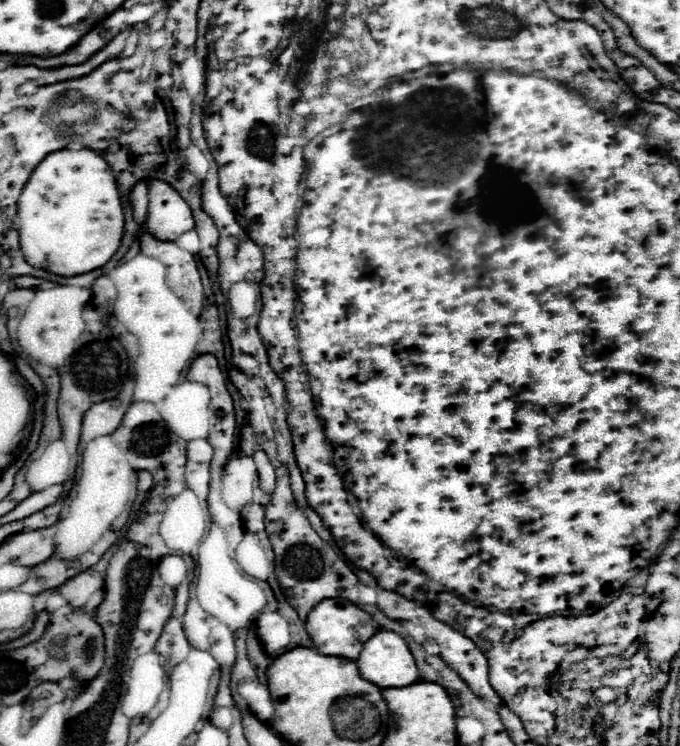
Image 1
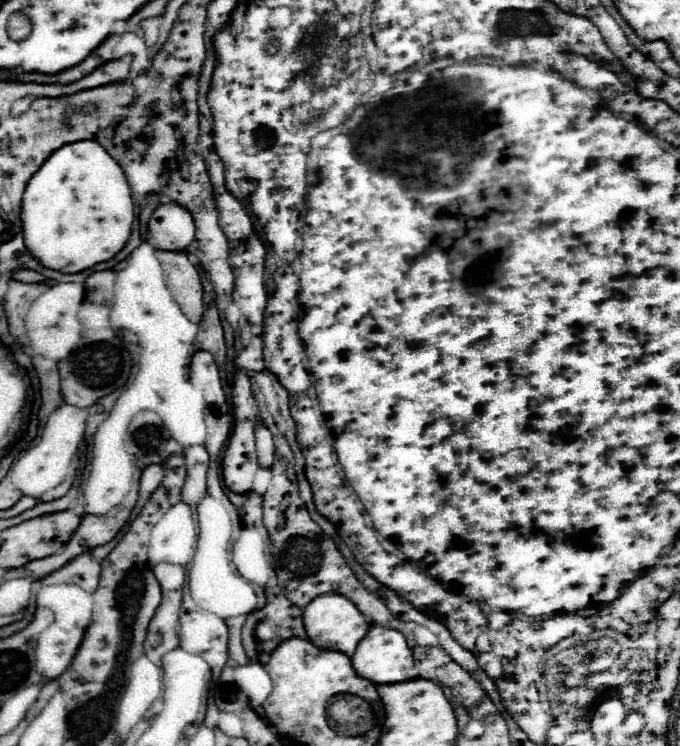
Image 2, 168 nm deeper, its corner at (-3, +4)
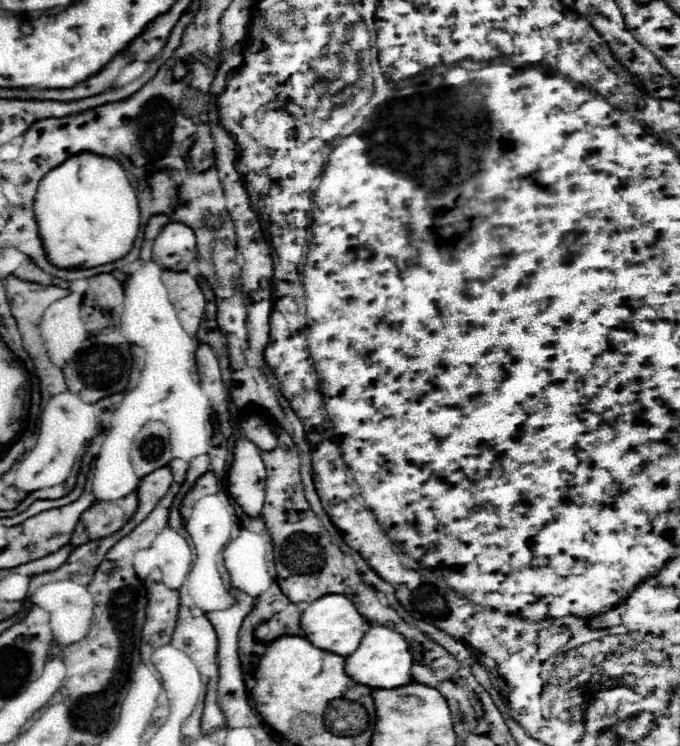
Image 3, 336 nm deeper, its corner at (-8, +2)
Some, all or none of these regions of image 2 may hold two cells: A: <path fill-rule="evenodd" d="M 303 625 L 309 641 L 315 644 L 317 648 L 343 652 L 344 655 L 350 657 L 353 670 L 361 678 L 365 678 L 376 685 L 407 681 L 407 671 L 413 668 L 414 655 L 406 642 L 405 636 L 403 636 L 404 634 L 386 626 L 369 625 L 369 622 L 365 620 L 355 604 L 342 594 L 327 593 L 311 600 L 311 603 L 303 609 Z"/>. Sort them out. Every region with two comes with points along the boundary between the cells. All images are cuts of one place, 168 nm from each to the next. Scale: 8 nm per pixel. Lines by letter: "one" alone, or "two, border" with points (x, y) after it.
A: two, border (370, 625), (356, 644), (354, 652), (350, 657)

